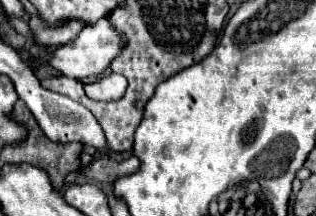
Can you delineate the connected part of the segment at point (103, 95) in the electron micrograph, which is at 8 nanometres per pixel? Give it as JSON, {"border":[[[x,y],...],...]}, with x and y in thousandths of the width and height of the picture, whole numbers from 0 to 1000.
{"border":[[[345,338],[320,366],[307,366],[301,384],[275,384],[269,394],[269,431],[294,458],[294,468],[351,468],[351,458],[377,458],[396,440],[402,412],[402,366],[370,347],[370,338]]]}

